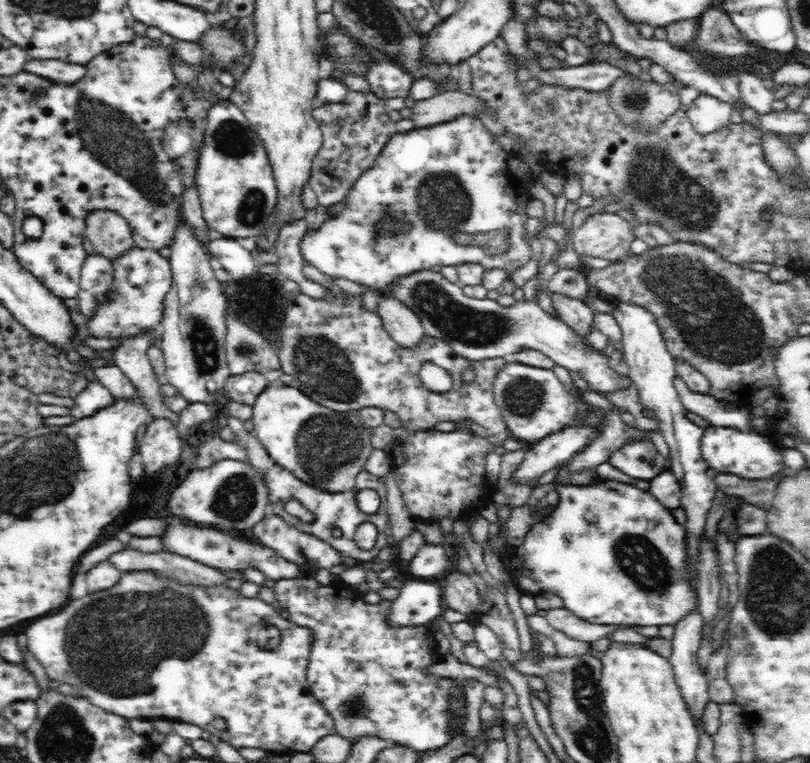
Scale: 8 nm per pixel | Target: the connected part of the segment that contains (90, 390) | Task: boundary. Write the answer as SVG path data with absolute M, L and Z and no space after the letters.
M98 379L87 381L86 386L80 390L74 399L74 406L70 408L68 416L72 418L84 418L96 413L100 408L113 402L113 395L109 388Z

